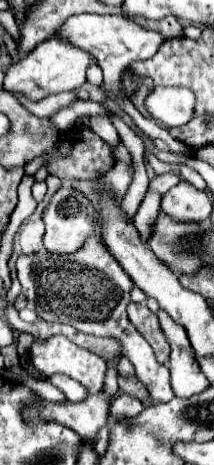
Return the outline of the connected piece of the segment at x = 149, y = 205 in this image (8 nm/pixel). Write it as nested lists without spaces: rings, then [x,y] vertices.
[[[150,190],[150,192],[146,194],[146,198],[142,200],[142,206],[140,206],[140,210],[138,210],[136,218],[134,218],[134,224],[136,224],[136,228],[140,230],[144,242],[150,238],[152,224],[154,224],[154,220],[156,220],[158,210],[160,210],[160,200],[162,200],[162,194]]]

